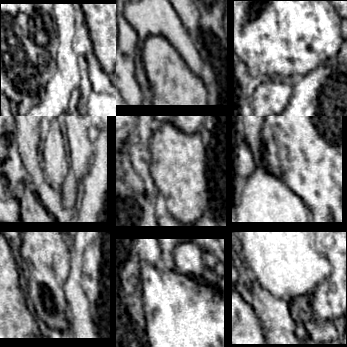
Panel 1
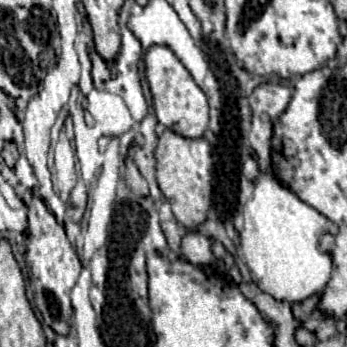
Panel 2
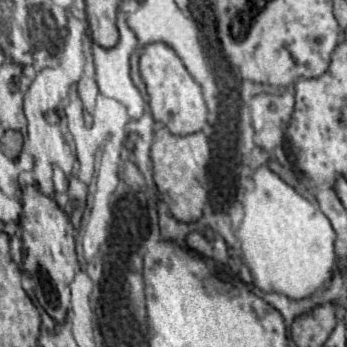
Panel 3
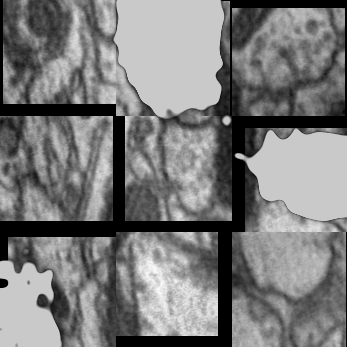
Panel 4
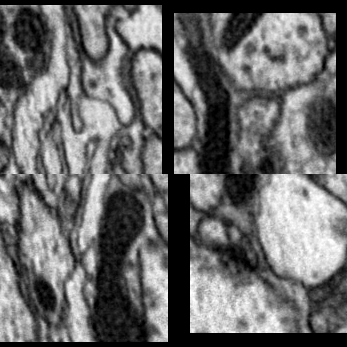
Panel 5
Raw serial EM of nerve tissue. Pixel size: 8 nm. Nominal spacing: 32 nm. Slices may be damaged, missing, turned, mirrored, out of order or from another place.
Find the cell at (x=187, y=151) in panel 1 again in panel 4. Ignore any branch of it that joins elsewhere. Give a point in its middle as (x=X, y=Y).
(x=190, y=154)

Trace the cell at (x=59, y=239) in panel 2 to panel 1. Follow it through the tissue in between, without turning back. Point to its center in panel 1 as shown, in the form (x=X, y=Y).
(x=43, y=250)

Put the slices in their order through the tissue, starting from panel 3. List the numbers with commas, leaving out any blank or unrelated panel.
3, 4, 5, 2, 1

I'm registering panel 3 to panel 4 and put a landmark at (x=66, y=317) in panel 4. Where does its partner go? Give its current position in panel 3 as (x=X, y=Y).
(x=59, y=312)

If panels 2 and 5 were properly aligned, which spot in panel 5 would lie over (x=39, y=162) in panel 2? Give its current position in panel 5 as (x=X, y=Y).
(x=27, y=167)

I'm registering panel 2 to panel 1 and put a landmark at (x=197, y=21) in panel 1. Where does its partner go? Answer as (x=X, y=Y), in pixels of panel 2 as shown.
(x=201, y=32)

